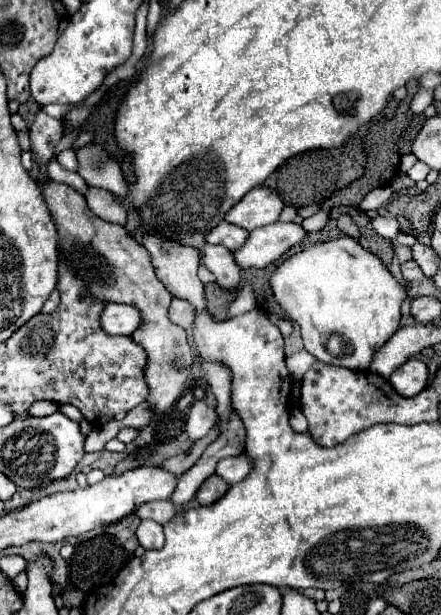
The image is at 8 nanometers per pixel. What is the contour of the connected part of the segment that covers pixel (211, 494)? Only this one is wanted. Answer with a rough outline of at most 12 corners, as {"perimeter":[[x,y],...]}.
{"perimeter":[[212,476],[198,488],[200,506],[210,506],[228,488],[222,478]]}

